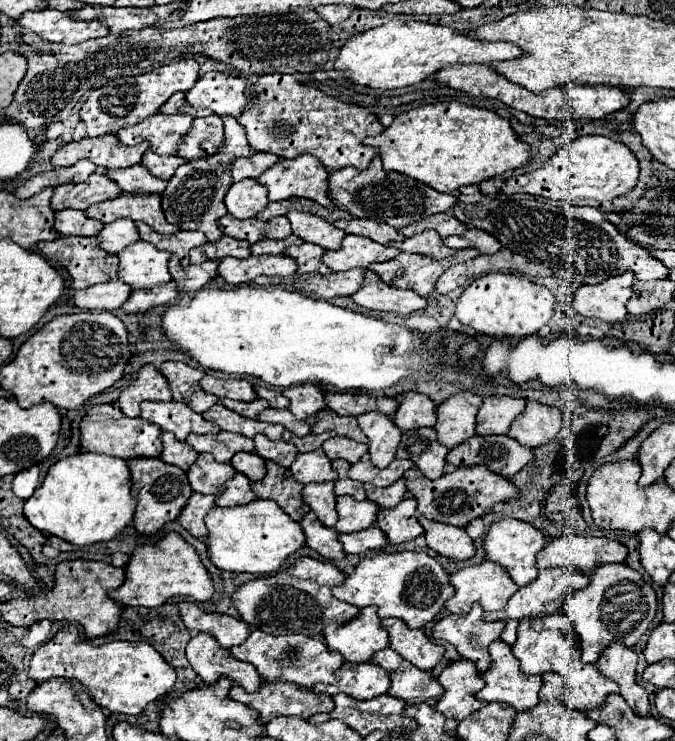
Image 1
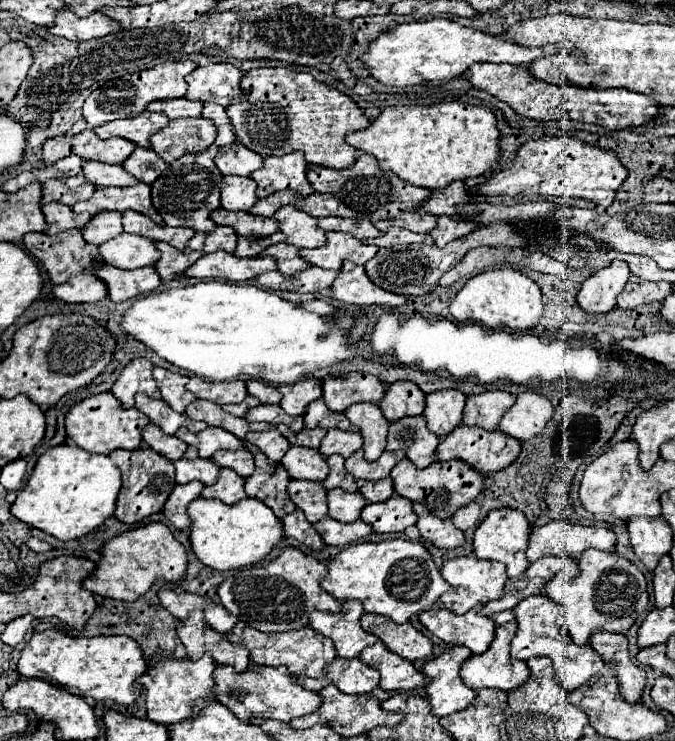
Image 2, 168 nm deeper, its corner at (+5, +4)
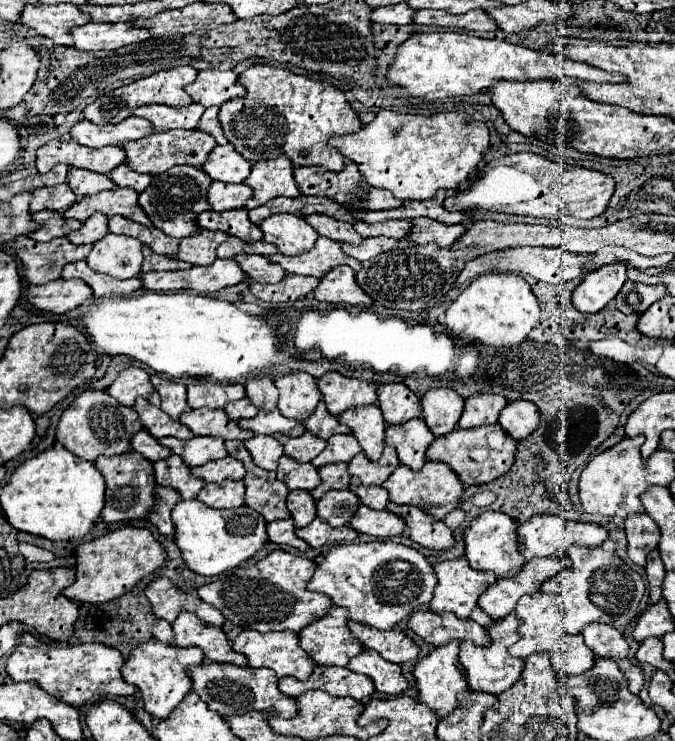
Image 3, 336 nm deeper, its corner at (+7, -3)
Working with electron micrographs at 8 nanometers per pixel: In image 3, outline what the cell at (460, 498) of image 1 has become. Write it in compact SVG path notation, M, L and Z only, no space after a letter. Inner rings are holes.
M425 462L425 466L421 470L411 470L407 466L399 466L385 482L383 488L389 490L389 500L395 504L411 504L411 506L419 506L425 512L429 512L435 520L443 520L445 514L449 514L451 510L455 510L461 502L461 494L465 490L465 486L461 484L461 480L455 476L455 472L443 464L443 462Z

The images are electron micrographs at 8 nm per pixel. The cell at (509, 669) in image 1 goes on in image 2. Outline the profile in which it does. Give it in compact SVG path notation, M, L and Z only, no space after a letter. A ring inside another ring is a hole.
M515 621L499 625L497 631L495 631L495 639L489 645L489 649L483 655L471 655L463 663L461 677L463 677L463 681L465 681L465 685L469 689L479 691L479 689L491 687L491 689L501 689L501 691L513 691L513 689L521 687L521 683L525 683L529 679L529 667L527 667L527 663L519 661L519 659L513 659L509 655L509 643L511 643L515 631L517 631L517 623Z

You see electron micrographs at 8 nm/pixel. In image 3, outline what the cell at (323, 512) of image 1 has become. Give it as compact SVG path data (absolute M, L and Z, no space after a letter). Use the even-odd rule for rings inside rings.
M291 490L287 496L287 508L291 512L291 518L297 528L303 528L311 524L311 520L317 516L315 510L315 500L309 492L303 490Z

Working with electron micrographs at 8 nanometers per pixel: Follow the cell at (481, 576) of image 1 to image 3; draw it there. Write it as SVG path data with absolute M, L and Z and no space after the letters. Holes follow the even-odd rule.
M467 558L439 562L433 566L433 572L437 576L437 586L433 600L429 602L431 610L437 614L453 612L457 618L467 618L477 606L483 588L497 580L491 572L473 570L467 564Z

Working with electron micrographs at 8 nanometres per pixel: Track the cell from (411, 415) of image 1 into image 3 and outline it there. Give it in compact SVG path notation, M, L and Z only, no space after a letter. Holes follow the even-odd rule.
M381 384L377 396L377 404L387 424L403 424L421 416L419 398L405 384Z

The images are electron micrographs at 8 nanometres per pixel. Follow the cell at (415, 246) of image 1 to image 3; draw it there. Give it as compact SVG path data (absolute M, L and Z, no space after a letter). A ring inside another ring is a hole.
M377 236L377 238L363 238L361 244L353 246L353 244L341 244L341 250L347 254L347 256L353 256L357 258L359 262L365 262L381 252L387 252L387 250L393 250L393 248L409 248L409 240L407 238L401 238L401 240L395 240L395 238L385 238L385 236Z

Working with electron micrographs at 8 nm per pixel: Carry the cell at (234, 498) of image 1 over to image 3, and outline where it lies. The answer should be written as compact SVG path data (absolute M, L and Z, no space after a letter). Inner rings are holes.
M227 480L221 486L205 484L197 494L197 500L211 508L237 508L243 504L243 496L245 496L243 482Z

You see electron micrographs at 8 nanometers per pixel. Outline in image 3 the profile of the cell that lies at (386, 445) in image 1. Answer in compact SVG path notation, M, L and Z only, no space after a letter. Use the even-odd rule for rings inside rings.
M375 404L341 412L337 420L351 428L351 434L357 438L369 460L379 460L385 448L385 420Z

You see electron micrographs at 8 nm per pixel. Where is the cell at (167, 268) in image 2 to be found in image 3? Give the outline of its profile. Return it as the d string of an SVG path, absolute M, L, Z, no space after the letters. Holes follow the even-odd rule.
M143 246L143 272L151 272L151 270L187 270L191 268L191 264L187 262L181 262L177 258L169 258L169 256L161 256L161 254L155 254L151 248Z

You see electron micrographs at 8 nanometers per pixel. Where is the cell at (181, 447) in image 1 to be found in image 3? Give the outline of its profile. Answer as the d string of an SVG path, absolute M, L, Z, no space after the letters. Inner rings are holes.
M139 430L135 434L135 438L131 438L131 448L139 454L143 454L147 460L155 462L155 460L163 460L167 456L171 456L171 450L161 446L147 430Z

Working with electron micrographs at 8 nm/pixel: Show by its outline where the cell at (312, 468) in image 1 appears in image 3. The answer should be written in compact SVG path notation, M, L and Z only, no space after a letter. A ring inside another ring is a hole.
M289 456L279 458L279 468L277 468L277 478L287 484L289 490L301 488L301 490L313 490L321 484L319 472L313 464L299 464L291 460Z

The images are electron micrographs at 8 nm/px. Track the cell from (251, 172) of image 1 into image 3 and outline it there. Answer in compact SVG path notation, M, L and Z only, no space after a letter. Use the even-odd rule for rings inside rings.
M225 144L225 146L215 146L215 150L203 162L201 170L211 180L239 184L249 176L251 164L241 154L237 154L231 144Z

